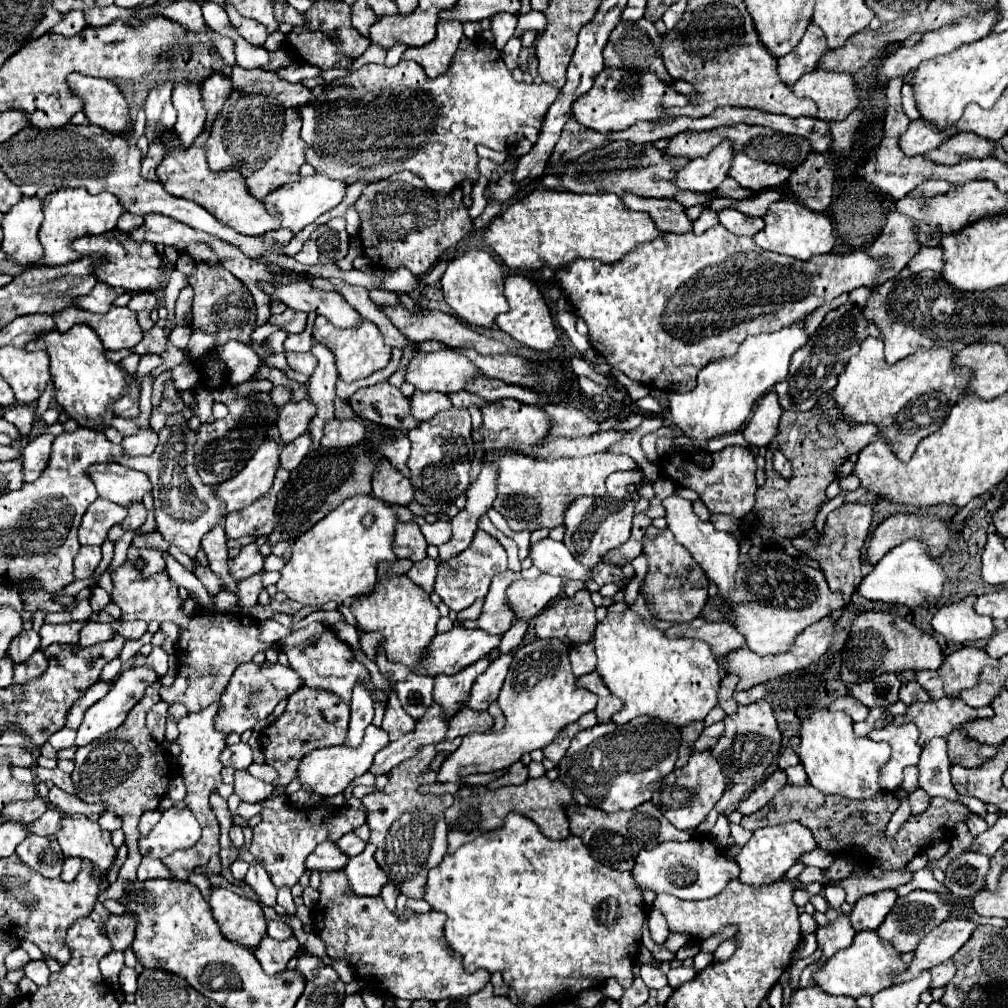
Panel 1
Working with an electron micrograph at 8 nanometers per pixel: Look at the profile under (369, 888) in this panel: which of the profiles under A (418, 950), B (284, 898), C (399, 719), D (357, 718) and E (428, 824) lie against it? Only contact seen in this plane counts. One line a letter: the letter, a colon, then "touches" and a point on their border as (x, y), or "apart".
A: touches (352, 891)
B: apart
C: apart
D: apart
E: touches (377, 862)

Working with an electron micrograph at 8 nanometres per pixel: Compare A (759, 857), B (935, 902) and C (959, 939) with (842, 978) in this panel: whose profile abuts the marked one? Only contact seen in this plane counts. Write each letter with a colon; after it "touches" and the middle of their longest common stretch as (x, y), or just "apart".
A: apart
B: touches (888, 941)
C: touches (902, 973)

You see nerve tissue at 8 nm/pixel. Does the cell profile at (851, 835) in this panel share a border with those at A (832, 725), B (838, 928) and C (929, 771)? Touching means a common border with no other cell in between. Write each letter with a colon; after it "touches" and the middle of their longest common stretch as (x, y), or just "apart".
A: touches (841, 795)
B: apart
C: touches (945, 798)

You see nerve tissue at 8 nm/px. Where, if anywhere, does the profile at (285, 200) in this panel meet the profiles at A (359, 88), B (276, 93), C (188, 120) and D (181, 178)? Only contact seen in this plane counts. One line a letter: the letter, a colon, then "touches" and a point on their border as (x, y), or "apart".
A: touches (333, 178)
B: touches (281, 187)
C: apart
D: touches (272, 212)

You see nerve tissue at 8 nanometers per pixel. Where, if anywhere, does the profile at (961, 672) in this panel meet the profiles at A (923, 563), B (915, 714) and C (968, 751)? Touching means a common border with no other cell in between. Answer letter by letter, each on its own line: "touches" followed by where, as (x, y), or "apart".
A: apart
B: touches (945, 696)
C: apart

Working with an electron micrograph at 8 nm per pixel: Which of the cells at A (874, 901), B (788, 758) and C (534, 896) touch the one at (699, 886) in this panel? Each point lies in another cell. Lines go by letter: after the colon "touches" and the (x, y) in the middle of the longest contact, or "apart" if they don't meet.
A: apart
B: apart
C: touches (636, 881)

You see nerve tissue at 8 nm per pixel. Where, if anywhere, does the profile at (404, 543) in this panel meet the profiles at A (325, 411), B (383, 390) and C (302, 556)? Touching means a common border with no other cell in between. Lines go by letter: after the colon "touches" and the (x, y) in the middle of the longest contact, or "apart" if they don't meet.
A: apart
B: apart
C: touches (393, 542)

